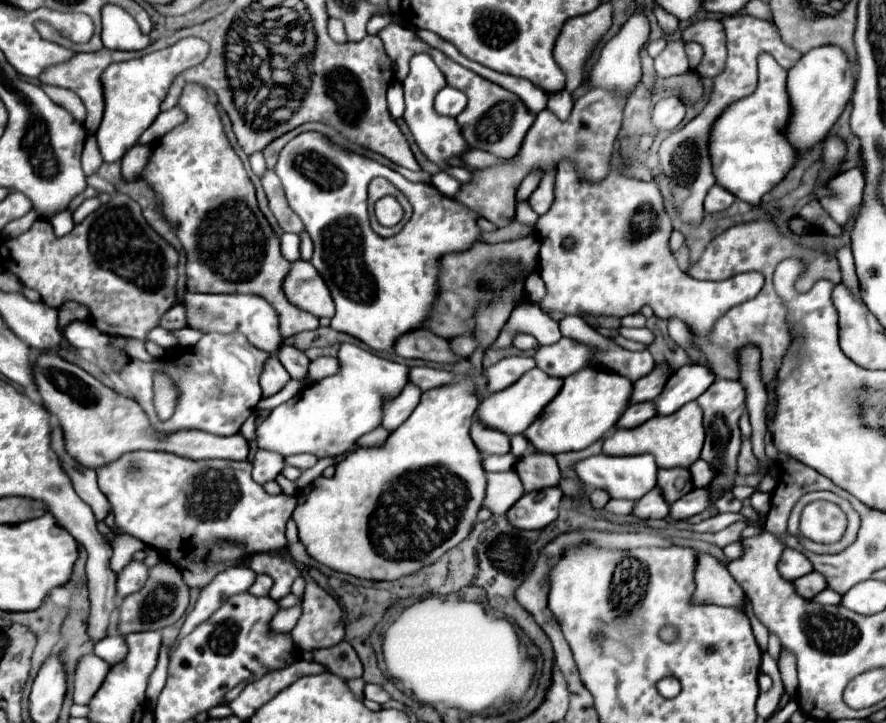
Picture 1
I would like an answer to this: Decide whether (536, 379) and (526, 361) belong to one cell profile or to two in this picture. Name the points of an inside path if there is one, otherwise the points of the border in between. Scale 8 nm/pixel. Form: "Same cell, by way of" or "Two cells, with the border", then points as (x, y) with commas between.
Two cells, with the border (486, 394), (504, 391), (508, 386), (517, 382), (526, 372), (536, 367)

